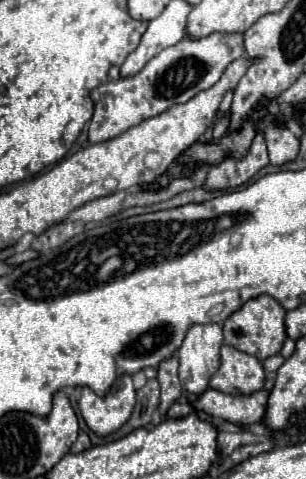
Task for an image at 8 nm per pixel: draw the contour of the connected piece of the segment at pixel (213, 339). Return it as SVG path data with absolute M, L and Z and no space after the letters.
M193 324L181 348L179 358L179 380L187 392L201 394L207 388L211 374L219 368L219 348L223 332L219 324Z

